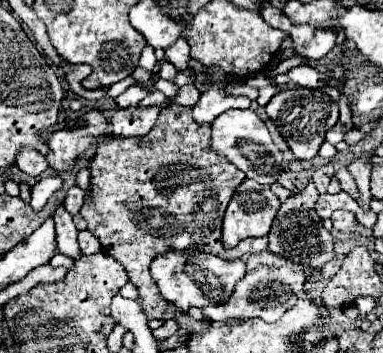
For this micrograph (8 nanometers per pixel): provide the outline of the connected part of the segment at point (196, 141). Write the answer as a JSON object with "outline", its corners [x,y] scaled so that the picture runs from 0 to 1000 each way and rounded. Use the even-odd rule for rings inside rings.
{"outline":[[[444,295],[439,306],[428,306],[402,363],[381,385],[261,391],[251,436],[235,459],[235,487],[240,487],[240,516],[235,538],[225,544],[225,572],[209,606],[214,618],[225,618],[230,652],[245,669],[256,669],[266,708],[329,759],[339,799],[360,816],[360,861],[371,867],[371,884],[386,901],[423,901],[439,873],[439,856],[423,844],[386,765],[392,742],[407,725],[444,708],[507,703],[522,714],[548,714],[585,737],[616,737],[663,714],[684,714],[700,697],[695,669],[684,669],[679,680],[637,680],[601,708],[580,697],[574,646],[580,646],[585,595],[611,538],[627,527],[627,516],[642,499],[606,459],[590,459],[590,448],[548,425],[548,351],[512,351],[496,323],[496,306],[486,300]]]}

